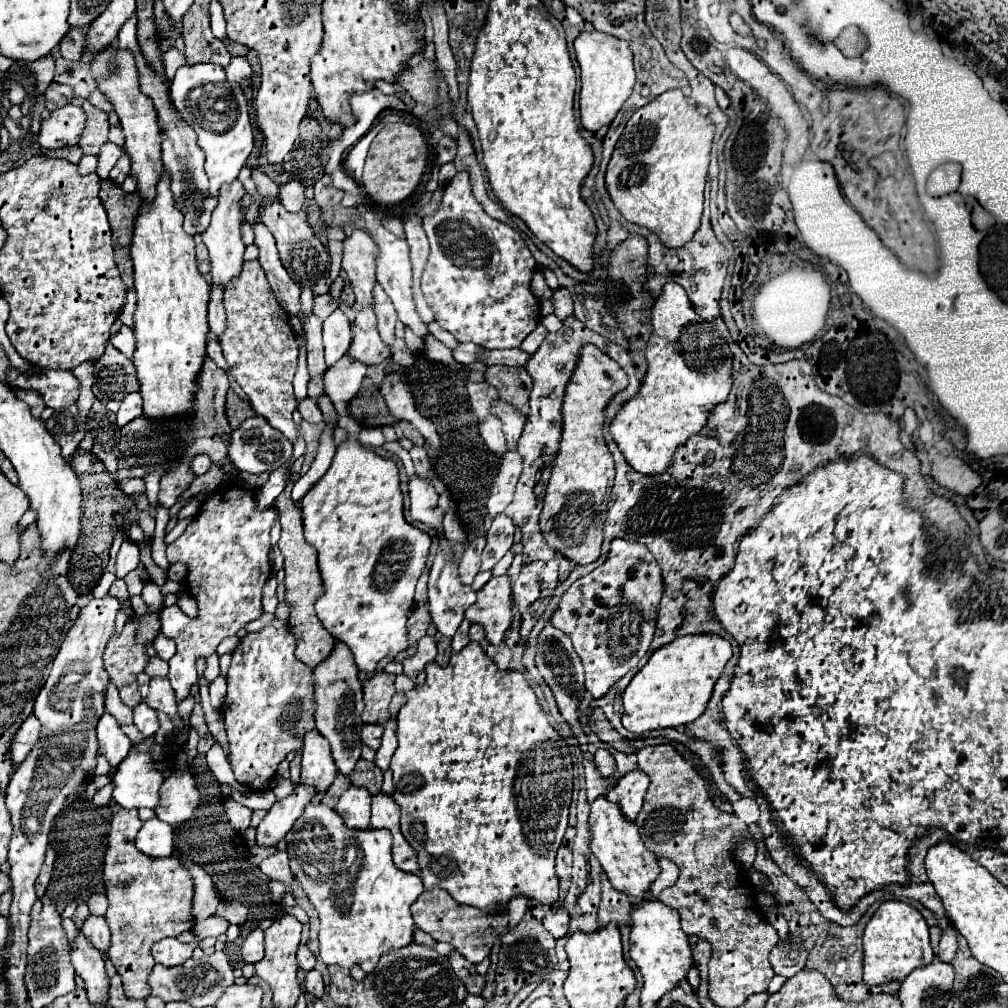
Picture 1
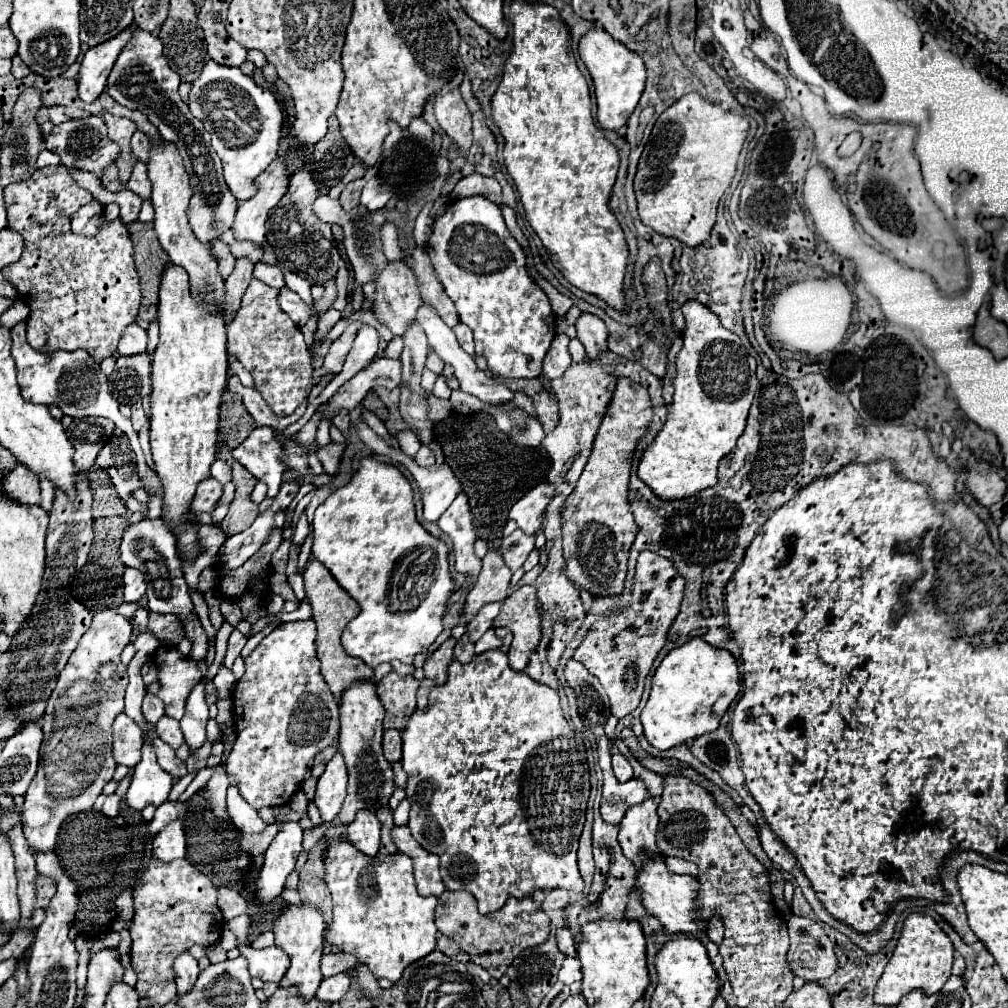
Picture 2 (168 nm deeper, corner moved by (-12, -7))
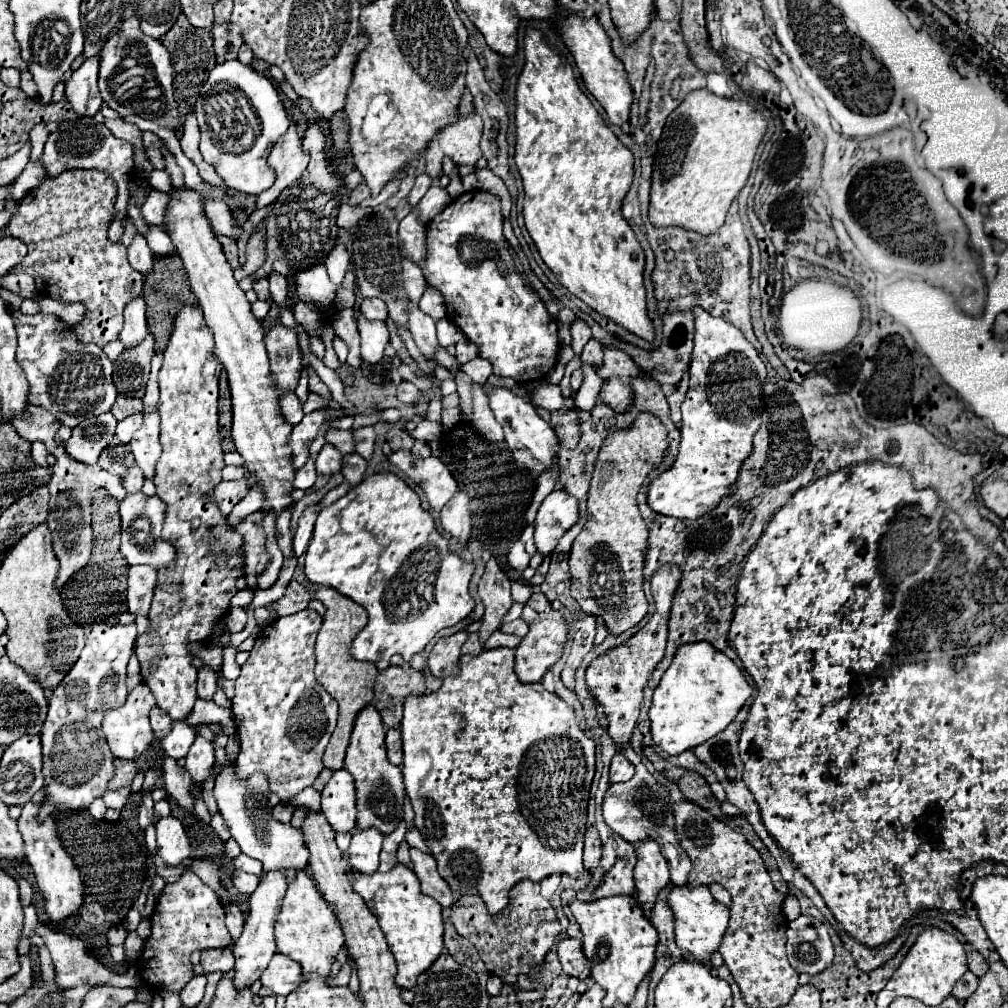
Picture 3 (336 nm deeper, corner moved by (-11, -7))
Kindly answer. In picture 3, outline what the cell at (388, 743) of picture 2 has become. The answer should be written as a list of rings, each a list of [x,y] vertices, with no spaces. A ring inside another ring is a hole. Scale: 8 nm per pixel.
[[[388,729],[386,749],[388,749],[388,761],[392,765],[402,765],[402,739],[400,739],[398,729]]]

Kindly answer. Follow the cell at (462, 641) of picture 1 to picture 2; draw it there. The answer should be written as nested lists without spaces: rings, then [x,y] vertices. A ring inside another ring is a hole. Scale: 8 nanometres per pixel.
[[[493,627],[489,631],[485,631],[485,635],[475,643],[475,653],[483,653],[483,651],[489,651],[489,649],[499,649],[501,647],[501,639],[497,639]]]

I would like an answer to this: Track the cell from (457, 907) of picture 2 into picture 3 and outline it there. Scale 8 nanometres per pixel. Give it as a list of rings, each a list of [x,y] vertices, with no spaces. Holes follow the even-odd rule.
[[[530,879],[520,881],[510,891],[510,903],[498,915],[490,915],[480,897],[464,895],[448,911],[448,917],[452,919],[456,931],[474,943],[486,969],[510,985],[516,983],[518,975],[530,973],[534,967],[542,967],[544,955],[562,933],[554,907],[540,895],[540,883],[532,883]]]

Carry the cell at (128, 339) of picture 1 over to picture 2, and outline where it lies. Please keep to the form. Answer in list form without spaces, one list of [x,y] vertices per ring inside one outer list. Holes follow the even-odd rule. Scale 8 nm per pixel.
[[[137,323],[129,325],[119,339],[119,355],[137,355],[147,351],[147,333]]]

